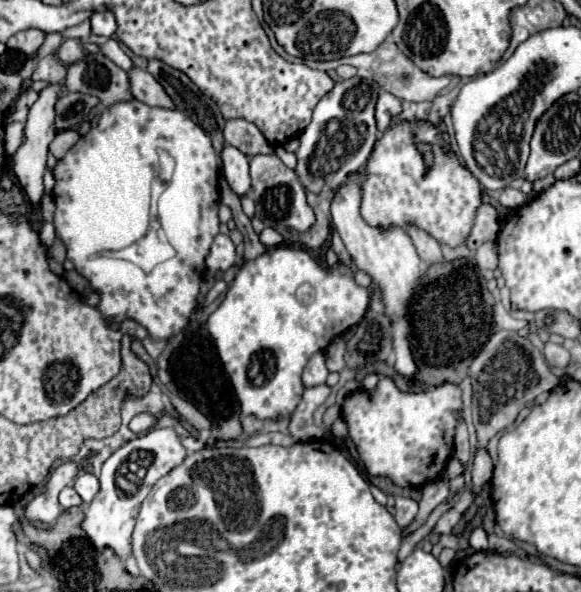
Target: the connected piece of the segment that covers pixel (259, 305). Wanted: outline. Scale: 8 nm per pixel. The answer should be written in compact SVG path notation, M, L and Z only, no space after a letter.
M289 244L269 248L259 258L247 262L233 284L229 286L223 302L207 318L207 330L215 340L219 358L229 374L243 414L255 414L261 420L287 418L297 408L303 382L301 374L307 360L329 346L331 340L355 326L367 312L369 288L355 282L355 264L337 262L331 268L319 266L307 250Z

